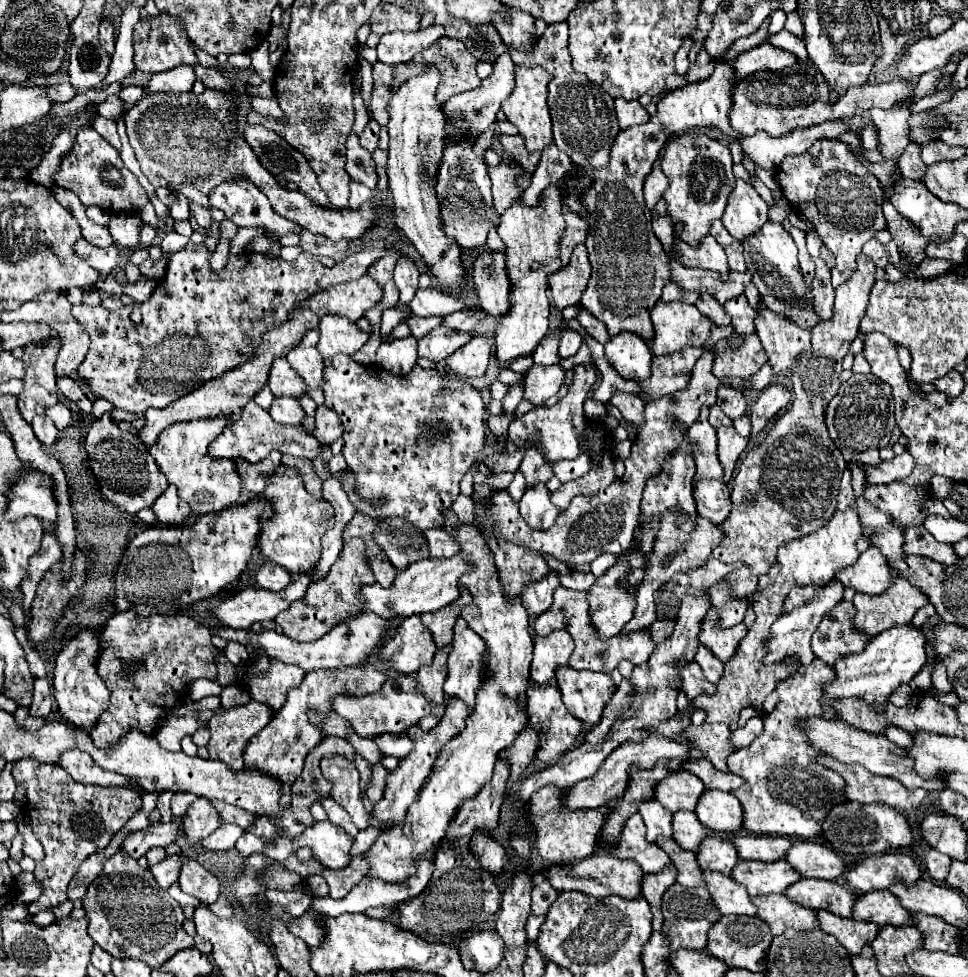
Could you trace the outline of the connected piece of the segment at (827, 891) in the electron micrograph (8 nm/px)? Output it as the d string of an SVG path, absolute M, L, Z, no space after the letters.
M814 878L798 880L792 888L788 888L786 896L806 908L830 910L842 918L852 918L852 908L856 904L856 892L848 886Z

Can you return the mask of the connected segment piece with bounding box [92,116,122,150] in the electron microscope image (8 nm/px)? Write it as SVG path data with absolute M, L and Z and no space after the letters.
M96 116L92 128L94 128L104 140L108 140L108 144L112 144L116 150L122 148L120 136L118 136L118 132L116 132L116 124L114 124L112 120L106 120L106 118L102 118L102 116Z

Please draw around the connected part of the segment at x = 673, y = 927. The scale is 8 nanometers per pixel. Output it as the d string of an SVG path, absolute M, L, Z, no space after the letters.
M674 884L664 894L662 912L664 912L664 928L662 928L662 932L670 938L670 950L672 952L676 952L680 948L704 950L706 944L708 944L708 930L722 916L720 910L716 908L708 888L684 888L680 884Z

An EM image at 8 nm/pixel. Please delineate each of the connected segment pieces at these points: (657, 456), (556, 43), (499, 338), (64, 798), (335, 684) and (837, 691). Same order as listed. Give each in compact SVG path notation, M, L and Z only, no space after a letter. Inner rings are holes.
M706 350L692 370L688 388L646 404L644 428L640 428L640 434L632 444L632 454L624 462L626 474L594 496L576 496L570 508L562 510L556 522L546 532L532 530L524 522L518 512L518 504L506 490L502 490L500 496L496 496L496 500L492 502L492 516L480 516L480 508L476 508L474 526L478 526L478 530L484 534L504 536L506 540L512 540L514 544L520 544L524 548L532 548L534 552L550 554L564 564L584 564L592 562L604 552L622 554L624 550L628 550L632 546L636 520L640 520L640 500L646 482L662 472L664 460L672 456L672 452L676 452L684 438L684 432L698 420L700 408L716 404L716 390L720 384L716 384L716 376L712 374L714 358L716 352Z
M550 24L532 52L514 50L510 52L510 56L518 66L534 66L534 62L538 62L546 72L552 74L552 80L548 84L548 108L554 126L554 144L562 152L566 152L568 158L580 168L606 166L610 158L610 146L620 132L614 112L614 98L604 92L604 88L588 80L586 76L580 76L572 68L568 52L568 24Z
M548 186L544 190L544 204L536 208L528 208L520 202L514 202L502 216L498 234L508 246L506 250L506 266L508 276L512 280L512 308L506 316L500 318L496 330L496 356L498 362L506 364L518 356L532 354L536 344L548 332L548 316L550 316L550 298L546 296L548 290L548 276L560 270L560 240L564 234L566 222L562 214L562 196L556 192L556 186ZM538 262L540 268L532 270L532 264Z
M18 760L12 766L12 776L26 786L26 814L32 818L32 830L44 846L46 858L36 864L36 880L44 886L40 900L28 906L28 912L38 914L66 902L66 888L80 864L94 852L106 848L112 836L134 816L142 806L142 798L128 790L84 786L72 780L64 768L56 764L40 764L38 760Z
M368 662L364 664L364 668L338 668L338 670L308 672L300 686L288 690L288 702L280 708L280 712L274 714L270 724L252 738L252 744L248 744L244 752L246 766L254 766L262 772L268 772L270 776L276 776L282 782L282 788L284 788L284 800L280 800L282 808L288 808L290 784L300 776L306 754L326 738L324 730L310 722L308 712L316 710L318 714L324 716L332 710L332 700L336 696L366 696L366 694L378 692L384 680L386 676Z
M902 624L896 628L884 630L880 636L874 636L870 644L860 654L850 654L840 658L834 664L836 680L824 688L826 704L824 704L824 718L834 720L832 708L828 704L836 698L848 698L848 696L860 696L862 700L868 700L874 708L880 708L880 704L888 704L888 696L892 690L896 690L900 684L910 682L926 664L926 634L922 628L912 624Z

